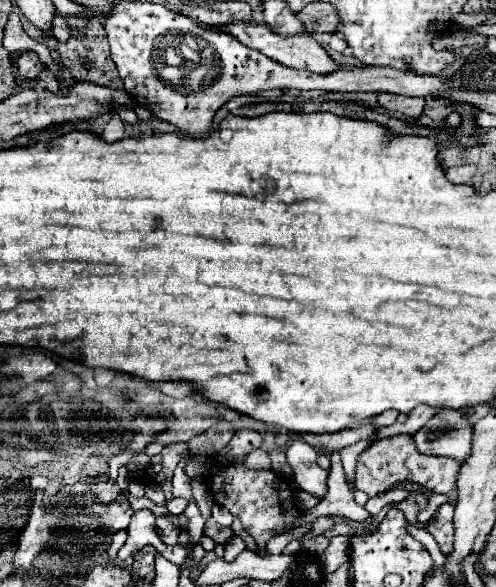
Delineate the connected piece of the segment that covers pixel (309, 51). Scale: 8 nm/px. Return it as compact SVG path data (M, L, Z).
M235 21L227 27L215 27L219 31L225 31L229 35L235 35L235 39L239 39L243 45L261 51L263 55L275 59L277 63L283 63L285 67L293 67L293 69L305 69L311 73L331 73L335 71L339 65L325 53L325 49L307 33L293 37L293 39L283 39L281 35L275 35L275 31L271 31L271 27L267 27L267 23L257 23L257 21Z

